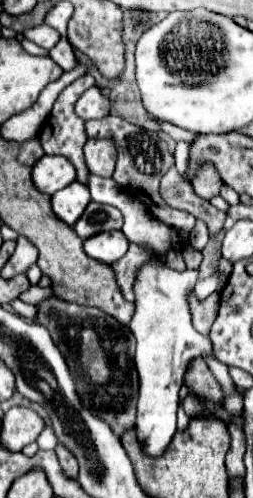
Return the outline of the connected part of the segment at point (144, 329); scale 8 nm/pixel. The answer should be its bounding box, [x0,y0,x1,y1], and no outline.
[129,249,213,457]

